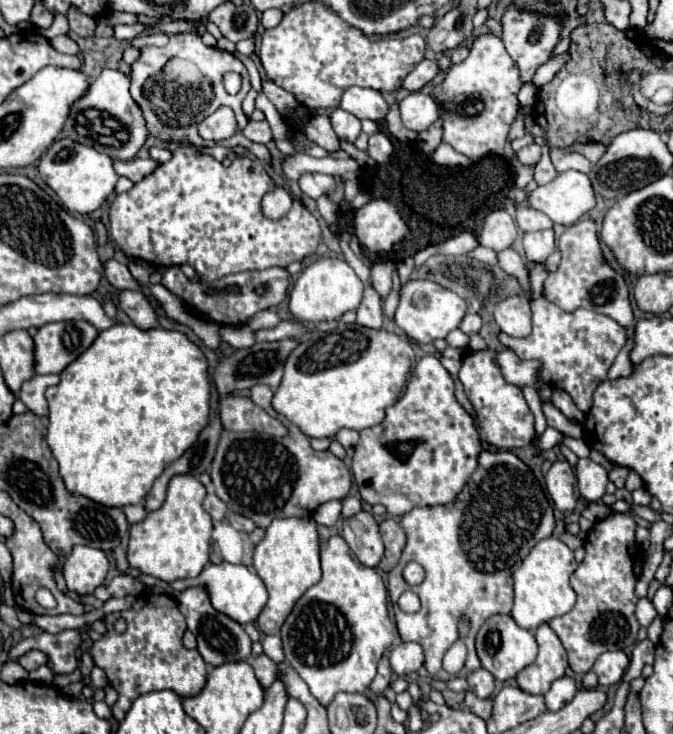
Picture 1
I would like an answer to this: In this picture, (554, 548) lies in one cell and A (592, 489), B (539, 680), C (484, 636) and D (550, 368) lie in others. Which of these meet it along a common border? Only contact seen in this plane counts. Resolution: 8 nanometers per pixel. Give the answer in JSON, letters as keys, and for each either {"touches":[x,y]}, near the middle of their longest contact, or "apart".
{"A":"apart","B":{"touches":[541,624]},"C":{"touches":[519,624]},"D":"apart"}

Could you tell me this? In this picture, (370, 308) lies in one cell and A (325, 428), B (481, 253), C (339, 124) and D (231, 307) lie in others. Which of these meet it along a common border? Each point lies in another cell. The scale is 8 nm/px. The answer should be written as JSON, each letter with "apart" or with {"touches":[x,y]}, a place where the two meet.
{"A":{"touches":[368,327]},"B":"apart","C":"apart","D":"apart"}

